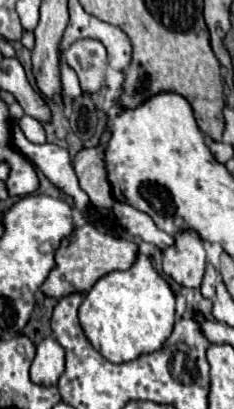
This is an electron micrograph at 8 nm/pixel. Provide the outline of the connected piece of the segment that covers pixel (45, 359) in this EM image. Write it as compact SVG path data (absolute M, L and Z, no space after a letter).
M45 338L37 346L37 356L31 364L31 380L35 384L53 386L65 370L65 350L55 338Z

